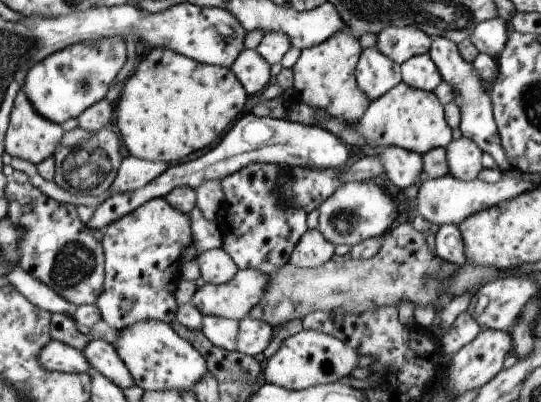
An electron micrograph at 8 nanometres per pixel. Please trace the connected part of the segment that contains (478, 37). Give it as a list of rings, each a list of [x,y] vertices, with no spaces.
[[[500,17],[478,23],[472,34],[468,36],[478,53],[495,58],[502,52],[507,41],[504,20]]]

